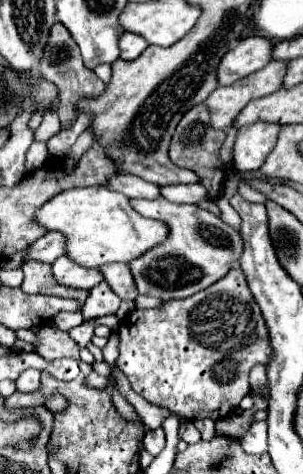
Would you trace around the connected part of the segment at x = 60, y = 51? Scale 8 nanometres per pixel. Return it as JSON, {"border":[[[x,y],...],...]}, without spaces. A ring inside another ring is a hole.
{"border":[[[57,22],[53,24],[51,32],[49,32],[49,40],[47,40],[47,46],[43,50],[43,58],[41,58],[41,64],[39,64],[39,70],[41,74],[51,80],[53,84],[57,84],[59,88],[59,94],[61,94],[61,106],[59,106],[59,118],[61,118],[61,124],[65,128],[69,128],[75,118],[77,118],[77,110],[75,110],[75,102],[81,98],[81,96],[99,96],[101,90],[105,88],[105,84],[101,84],[101,80],[97,78],[97,74],[93,70],[89,70],[83,60],[81,60],[81,52],[77,48],[77,44],[73,42],[69,30]]]}

